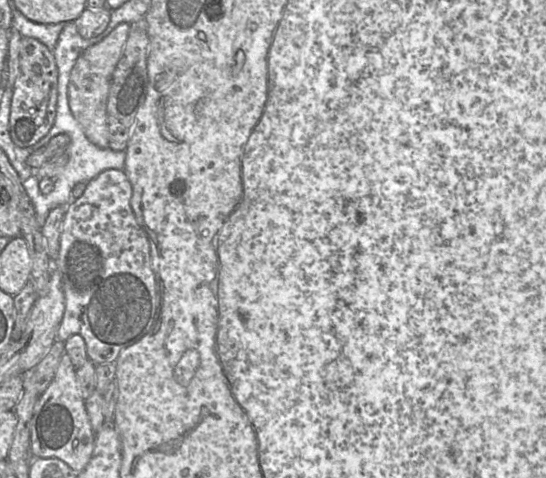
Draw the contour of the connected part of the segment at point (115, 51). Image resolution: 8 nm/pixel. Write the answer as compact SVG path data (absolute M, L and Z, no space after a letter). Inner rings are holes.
M119 24L102 41L88 47L77 58L68 84L68 105L87 139L100 148L109 147L107 102L111 79L130 31L130 24Z

